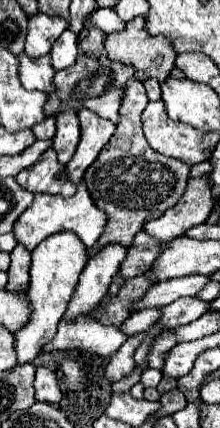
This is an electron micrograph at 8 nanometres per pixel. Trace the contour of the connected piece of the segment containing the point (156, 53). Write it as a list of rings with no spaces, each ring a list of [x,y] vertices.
[[[137,16],[131,22],[127,22],[125,30],[109,34],[105,38],[105,50],[107,50],[109,58],[115,58],[117,62],[133,64],[139,70],[139,80],[141,82],[145,78],[155,78],[159,82],[165,82],[167,76],[171,74],[171,70],[175,68],[175,58],[177,58],[177,52],[173,50],[171,42],[167,38],[153,38],[153,36],[147,34],[143,16]]]

